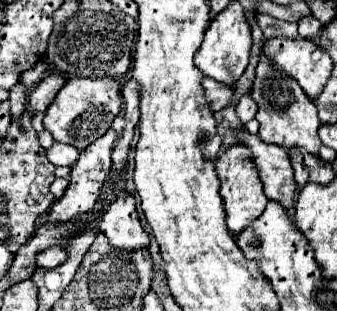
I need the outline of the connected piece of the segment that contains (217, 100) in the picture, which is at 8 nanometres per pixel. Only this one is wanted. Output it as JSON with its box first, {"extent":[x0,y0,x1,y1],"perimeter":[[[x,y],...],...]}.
{"extent":[202,77,234,111],"perimeter":[[[208,77],[202,81],[202,85],[204,85],[204,95],[208,97],[208,105],[212,111],[220,111],[226,105],[230,105],[230,101],[234,97],[234,87],[220,85],[218,81],[208,79]]]}

